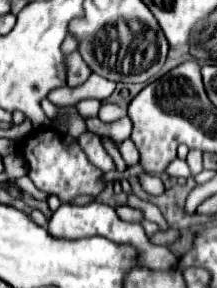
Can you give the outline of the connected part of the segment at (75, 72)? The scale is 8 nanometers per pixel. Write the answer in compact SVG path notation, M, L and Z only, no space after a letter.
M77 52L67 54L65 56L65 64L67 67L66 80L67 84L69 84L71 88L75 88L75 86L83 84L83 82L89 78L89 74L91 74L89 66L83 62L83 58L81 58Z

